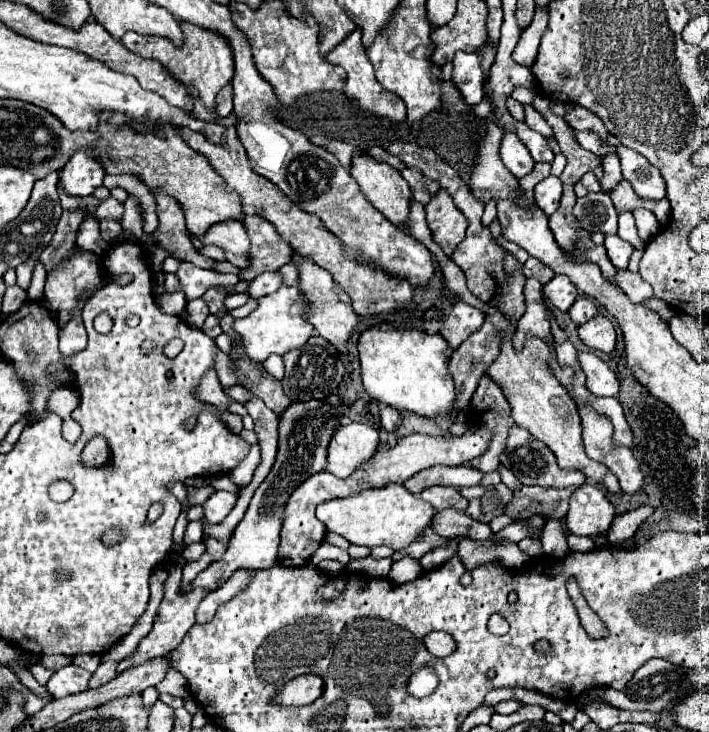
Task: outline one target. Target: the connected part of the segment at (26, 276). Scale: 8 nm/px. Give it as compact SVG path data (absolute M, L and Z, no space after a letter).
M28 260L28 262L22 262L22 264L16 268L18 286L20 286L22 290L28 290L30 280L32 280L32 272L34 272L34 266L36 266L36 260Z

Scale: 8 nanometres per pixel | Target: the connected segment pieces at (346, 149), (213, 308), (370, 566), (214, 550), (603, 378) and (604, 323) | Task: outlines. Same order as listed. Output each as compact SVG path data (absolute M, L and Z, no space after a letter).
M312 136L310 142L316 144L316 146L320 146L320 148L324 148L324 150L328 150L328 152L332 152L346 170L350 170L352 156L358 154L358 150L354 150L354 146L350 146L346 142L338 142L338 140L326 138L326 136Z
M204 294L202 298L204 298L204 302L208 304L208 310L210 310L210 314L216 314L216 316L228 314L228 312L226 312L226 308L224 308L226 294Z
M372 556L364 558L364 560L352 560L348 564L350 570L356 570L356 572L362 572L366 576L372 576L372 578L386 578L388 572L390 572L390 566L392 566L392 560L376 560Z
M205 536L203 542L208 546L208 552L212 554L214 560L216 560L216 558L222 558L222 554L224 554L224 550L226 550L226 546L224 546L222 542L214 540L214 538L210 536Z
M580 352L578 362L580 362L582 372L586 374L586 388L594 396L602 398L602 396L616 396L618 394L618 380L606 362L602 362L592 352Z
M598 314L590 322L582 324L578 328L578 334L580 334L580 340L592 350L600 350L600 352L608 352L608 354L614 350L616 330L614 330L612 322L602 314Z

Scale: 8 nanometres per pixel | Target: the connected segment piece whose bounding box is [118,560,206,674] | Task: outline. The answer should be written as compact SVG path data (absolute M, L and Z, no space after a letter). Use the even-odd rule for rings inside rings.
M182 560L176 562L176 564L172 564L172 566L168 568L168 578L166 578L166 582L164 582L164 598L162 598L162 604L160 604L160 608L158 608L158 618L154 620L154 628L152 628L152 632L150 632L146 638L140 640L136 652L134 652L132 656L124 658L124 660L118 664L118 674L122 674L124 670L128 670L128 668L132 668L132 666L136 666L136 664L144 664L144 662L150 660L150 658L170 654L170 652L182 642L184 634L196 624L194 614L196 614L198 604L200 604L202 598L206 596L206 592L200 590L200 588L196 588L196 590L192 590L190 594L180 596L180 572L182 572Z

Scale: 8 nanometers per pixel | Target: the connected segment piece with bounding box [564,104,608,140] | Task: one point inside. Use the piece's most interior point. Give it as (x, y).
(579, 118)

